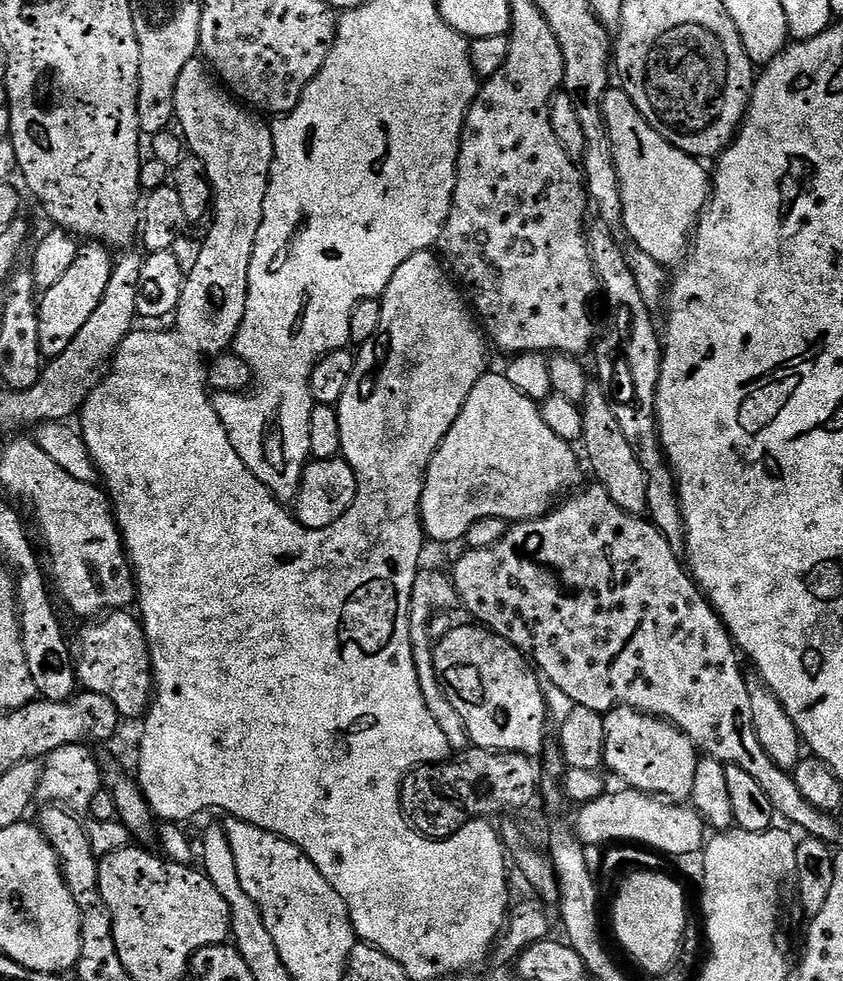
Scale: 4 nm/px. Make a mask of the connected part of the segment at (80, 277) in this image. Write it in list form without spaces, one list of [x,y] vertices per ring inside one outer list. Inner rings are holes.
[[[99,242],[85,243],[81,247],[78,258],[74,258],[74,263],[70,265],[70,271],[60,281],[54,282],[54,286],[43,289],[38,300],[40,306],[38,342],[40,343],[42,354],[46,358],[62,354],[62,350],[66,350],[66,346],[70,346],[70,342],[74,342],[74,338],[78,335],[78,330],[82,330],[82,326],[86,326],[90,314],[94,314],[95,308],[98,307],[98,302],[102,302],[102,290],[106,290],[106,282],[110,282],[113,263],[113,253],[105,245]]]

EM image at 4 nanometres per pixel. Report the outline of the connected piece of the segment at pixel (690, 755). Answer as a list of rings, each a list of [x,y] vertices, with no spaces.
[[[621,706],[603,713],[604,718],[604,762],[603,767],[613,772],[620,780],[625,780],[629,789],[646,792],[649,796],[667,798],[672,802],[684,802],[694,790],[694,774],[698,771],[701,757],[691,738],[679,728],[660,719],[659,716],[646,716],[635,708]]]

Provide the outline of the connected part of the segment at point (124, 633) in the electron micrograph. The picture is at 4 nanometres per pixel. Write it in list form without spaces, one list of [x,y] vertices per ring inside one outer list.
[[[131,611],[109,612],[95,622],[88,622],[80,632],[76,674],[87,691],[102,694],[114,702],[125,721],[139,721],[147,713],[154,695],[152,651],[144,637],[144,626]]]

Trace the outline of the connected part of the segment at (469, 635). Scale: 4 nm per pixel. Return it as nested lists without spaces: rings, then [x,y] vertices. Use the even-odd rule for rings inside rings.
[[[467,623],[452,628],[434,644],[434,670],[444,685],[444,698],[466,722],[468,739],[475,747],[539,757],[549,736],[548,700],[537,669],[501,636]]]

